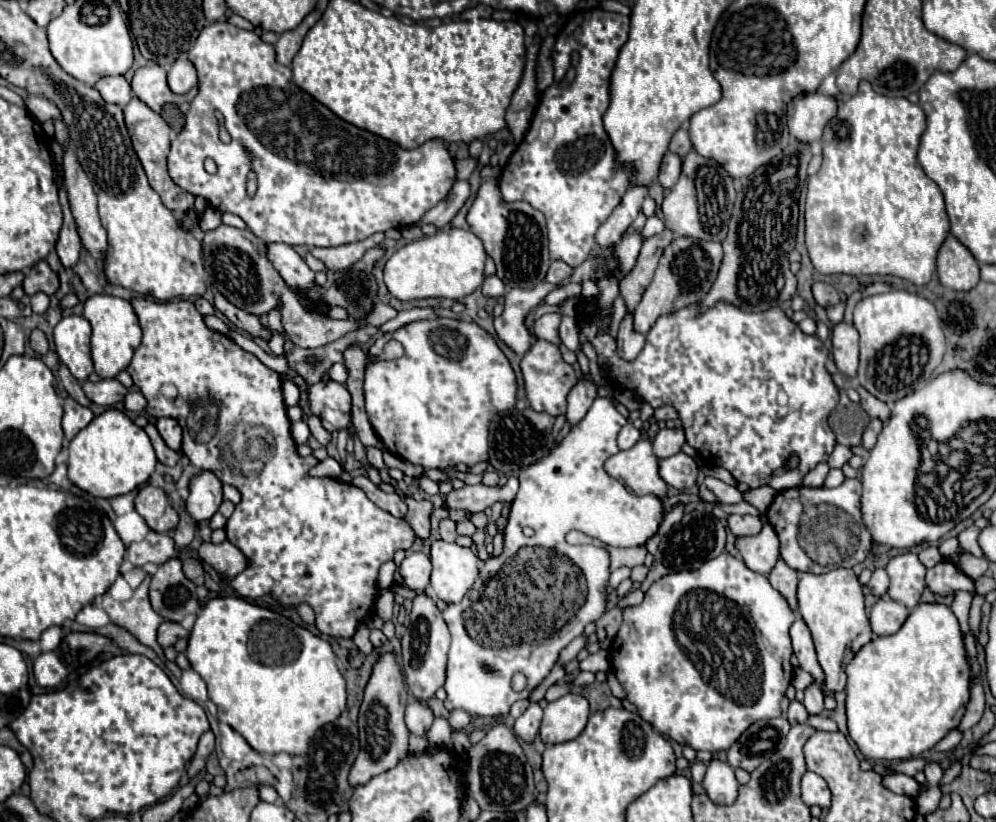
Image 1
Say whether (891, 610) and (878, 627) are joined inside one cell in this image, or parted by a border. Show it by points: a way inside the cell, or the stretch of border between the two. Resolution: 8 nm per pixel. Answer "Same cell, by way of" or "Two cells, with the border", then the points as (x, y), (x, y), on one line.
Same cell, by way of (879, 612)

